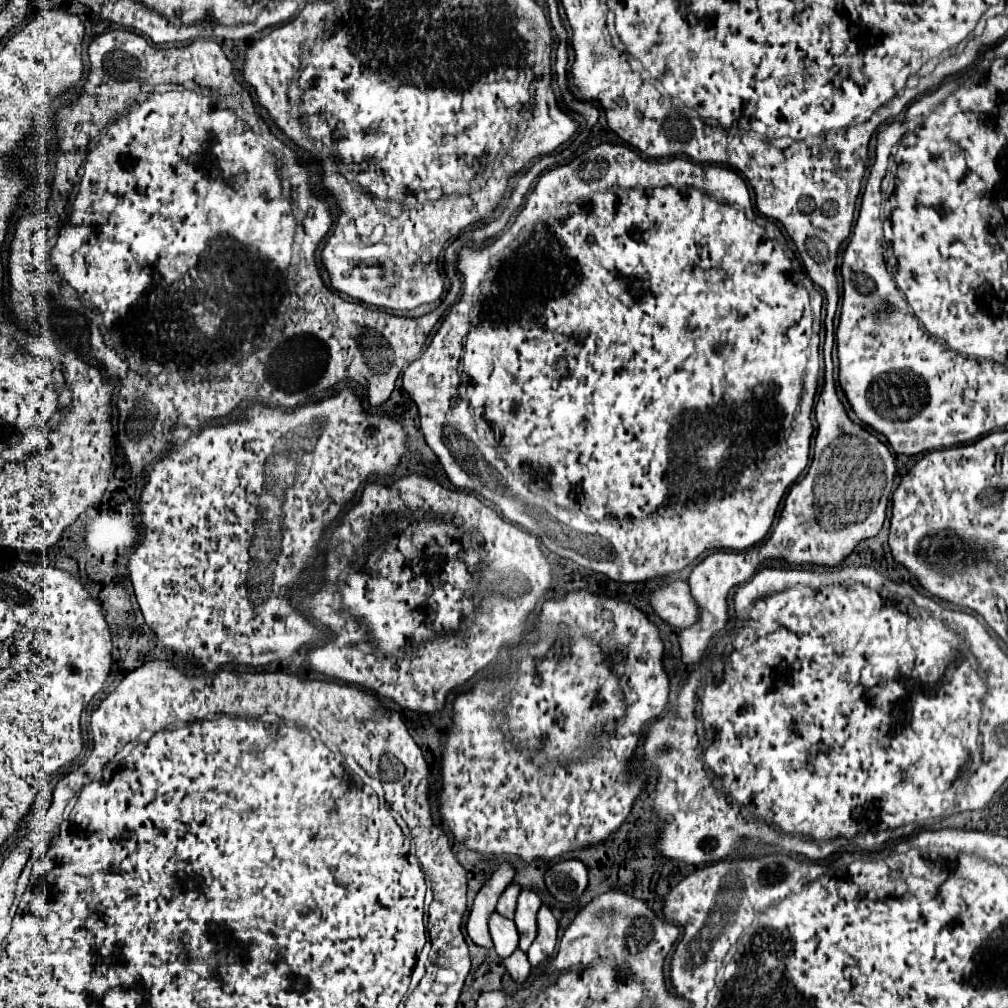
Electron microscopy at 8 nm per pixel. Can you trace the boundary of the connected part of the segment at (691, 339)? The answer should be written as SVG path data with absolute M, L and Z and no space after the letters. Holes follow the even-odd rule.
M602 143L602 145L594 147L594 149L588 149L586 153L578 155L572 163L546 171L538 179L534 191L528 193L526 203L524 203L522 211L518 213L518 217L516 217L516 221L512 223L510 229L506 229L502 235L498 235L496 241L490 247L486 247L486 249L476 249L476 251L464 249L460 253L458 269L460 269L462 275L466 275L466 273L470 275L470 287L472 289L470 289L468 295L466 295L466 291L462 293L462 299L452 307L452 311L448 313L448 317L440 325L438 333L432 337L428 349L422 353L420 359L416 359L404 371L402 381L404 381L404 389L408 391L408 395L418 405L420 421L422 421L422 433L426 437L426 443L436 453L436 457L438 457L442 469L446 471L448 479L452 481L452 485L458 487L458 489L462 489L462 491L472 491L482 505L490 507L490 509L496 511L501 517L504 515L506 519L503 519L507 523L512 523L512 525L520 527L522 531L528 531L528 533L538 537L542 555L549 562L552 576L551 589L542 595L540 599L551 599L555 596L556 589L569 589L569 581L568 585L566 585L566 577L562 575L566 565L562 565L562 563L572 563L572 565L568 565L572 571L574 571L574 566L578 565L585 569L604 573L604 575L608 575L614 581L642 583L642 581L648 581L648 579L658 579L658 577L680 573L688 565L697 564L699 560L708 555L708 552L718 549L742 551L742 549L748 549L748 547L760 543L766 537L766 533L768 533L768 529L770 529L770 525L774 521L774 513L778 509L778 503L780 503L784 491L796 481L796 477L808 465L808 451L810 451L811 438L814 432L810 415L815 405L814 397L817 393L820 372L819 332L821 329L821 307L824 298L816 290L813 282L810 279L806 279L806 276L804 276L803 282L794 281L794 277L792 277L792 265L790 265L788 257L792 260L794 266L800 266L796 261L794 253L788 248L786 239L780 233L780 229L774 223L770 223L764 217L760 217L758 213L754 213L752 203L750 203L748 187L742 181L742 177L736 175L732 169L713 163L694 163L694 161L688 161L688 159L682 159L682 157L674 157L670 161L666 161L666 159L662 159L662 161L660 159L644 159L636 151L632 151L630 147L612 145L612 143ZM588 503L598 505L598 509L588 509ZM602 505L606 507L606 511L610 511L610 513L614 511L616 519L612 519L612 515L600 519ZM670 507L672 507L672 513L678 513L678 519L672 519L672 521L648 521L654 513L660 513L662 509L670 509Z

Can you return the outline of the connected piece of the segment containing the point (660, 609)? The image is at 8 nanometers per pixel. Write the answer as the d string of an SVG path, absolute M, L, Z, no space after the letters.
M670 581L670 585L662 585L660 589L656 589L652 593L652 609L666 623L670 623L670 625L674 625L678 629L692 627L698 621L698 605L696 605L696 601L692 601L692 593L690 593L686 581Z

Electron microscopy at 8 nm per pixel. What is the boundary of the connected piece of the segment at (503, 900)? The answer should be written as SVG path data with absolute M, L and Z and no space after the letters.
M510 885L504 893L502 893L502 897L498 899L498 913L502 915L502 917L508 917L508 919L514 919L514 911L516 911L516 897L520 895L520 887L518 885Z

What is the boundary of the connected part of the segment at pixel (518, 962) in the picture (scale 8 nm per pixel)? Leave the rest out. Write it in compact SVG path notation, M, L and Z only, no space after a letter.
M516 949L508 959L504 959L504 967L506 967L508 975L512 977L512 981L516 981L516 983L520 983L520 985L522 985L522 983L530 977L530 973L532 973L532 967L530 967L530 963L528 963L526 953L520 951L520 949Z

